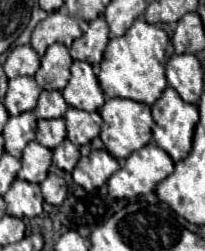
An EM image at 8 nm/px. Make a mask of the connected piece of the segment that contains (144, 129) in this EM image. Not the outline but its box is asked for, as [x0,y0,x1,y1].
[100,99,154,163]

